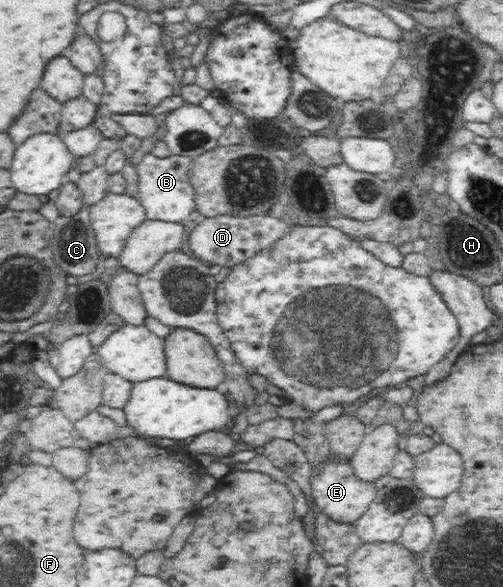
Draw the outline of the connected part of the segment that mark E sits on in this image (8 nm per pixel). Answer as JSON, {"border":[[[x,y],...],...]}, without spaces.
{"border":[[[330,449],[330,455],[322,459],[322,465],[318,469],[311,469],[309,479],[309,495],[312,503],[321,512],[328,514],[330,518],[342,523],[354,523],[367,510],[367,507],[377,498],[377,489],[374,481],[358,478],[350,458],[338,458],[338,454]]]}

